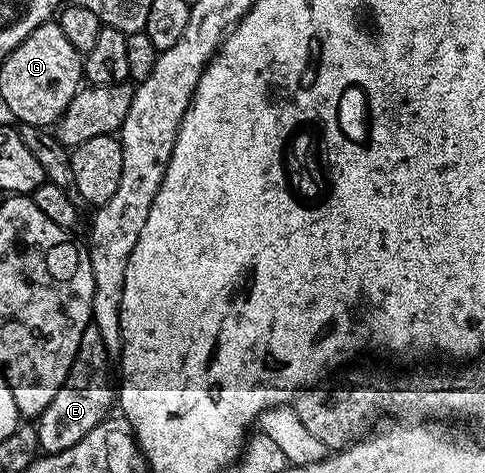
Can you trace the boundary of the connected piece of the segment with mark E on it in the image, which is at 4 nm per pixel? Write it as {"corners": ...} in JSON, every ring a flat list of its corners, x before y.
{"corners":[[88,325,86,331,82,331,82,343,78,343,78,355,74,355,74,363,66,375,66,383,50,399,50,407,42,411,36,426,36,444,45,454,66,451,74,447,98,423,109,416,114,405,114,377,108,374,108,361,110,354,106,351,106,343,102,343,102,334,98,332,96,325]]}

